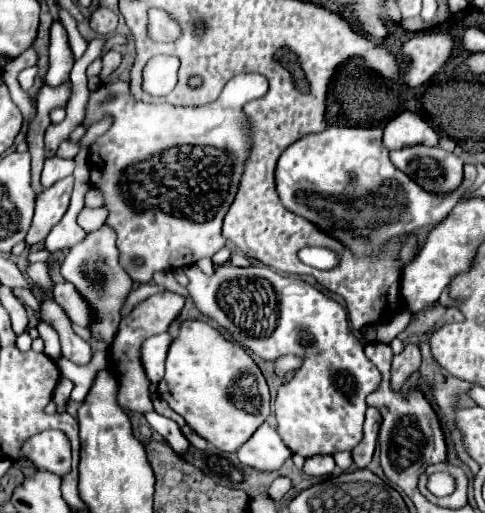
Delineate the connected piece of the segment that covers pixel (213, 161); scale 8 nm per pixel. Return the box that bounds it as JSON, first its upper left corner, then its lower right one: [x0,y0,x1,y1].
[83,74,267,284]

